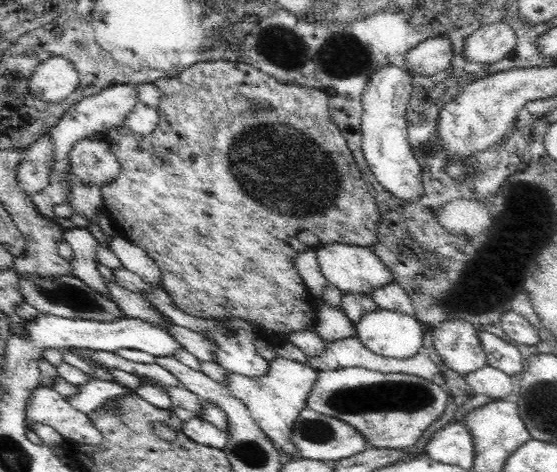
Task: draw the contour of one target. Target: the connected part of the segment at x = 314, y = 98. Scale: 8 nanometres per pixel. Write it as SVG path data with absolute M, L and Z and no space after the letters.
M229 60L195 62L193 66L185 68L176 77L160 77L154 84L160 92L156 128L145 136L133 133L129 127L124 126L111 128L104 134L103 139L109 144L109 149L117 157L121 166L120 175L111 184L100 188L103 204L113 222L115 233L131 241L153 260L157 269L161 271L161 287L169 295L173 304L189 316L218 321L241 319L253 325L257 329L259 338L264 338L271 347L275 345L268 339L273 338L273 334L279 340L283 340L281 342L283 344L288 342L288 336L294 332L315 331L315 298L309 294L296 267L297 255L300 251L307 250L309 246L299 240L297 234L309 231L322 241L340 240L341 244L371 247L376 242L381 223L376 200L367 190L367 183L362 179L353 162L351 150L345 146L343 134L331 122L331 116L327 110L327 94L319 90L303 88L297 84L281 83L254 66Z

